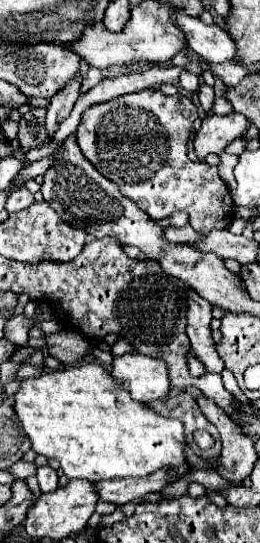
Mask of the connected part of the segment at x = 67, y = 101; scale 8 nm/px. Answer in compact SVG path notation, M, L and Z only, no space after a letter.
M74 75L74 79L62 89L62 93L54 95L54 99L48 105L48 113L46 113L46 129L48 129L48 137L54 137L58 125L70 115L74 103L80 97L80 75Z

